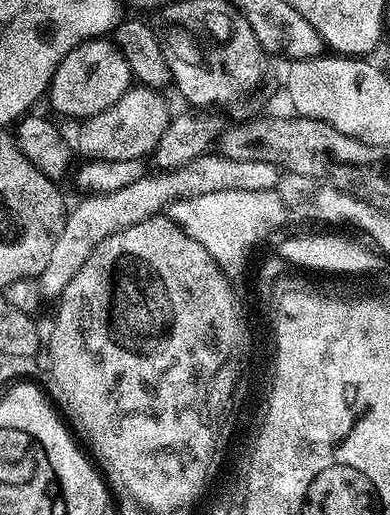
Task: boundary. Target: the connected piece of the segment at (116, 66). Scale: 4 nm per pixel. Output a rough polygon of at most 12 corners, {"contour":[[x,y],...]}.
{"contour":[[112,38],[55,69],[47,103],[69,119],[103,113],[134,82]]}

